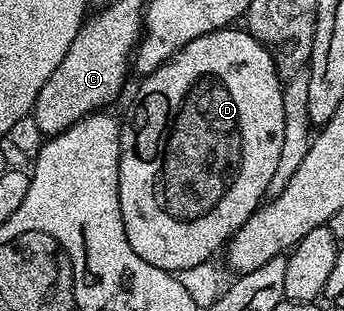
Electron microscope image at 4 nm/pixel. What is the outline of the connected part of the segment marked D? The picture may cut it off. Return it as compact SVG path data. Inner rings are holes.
M227 27L225 29L217 29L208 35L200 35L196 39L192 39L192 43L188 43L176 55L172 55L158 69L153 69L141 78L142 82L138 85L138 90L134 93L134 102L130 105L130 110L126 113L126 121L121 122L120 128L120 159L118 160L118 198L120 199L120 215L124 219L124 235L128 235L128 243L132 243L132 251L136 251L136 255L140 255L140 259L144 259L144 263L152 263L152 267L160 267L164 271L172 274L179 274L188 267L194 267L196 264L202 264L214 257L213 253L223 248L229 242L230 237L236 230L244 224L256 210L258 206L263 204L266 192L268 191L268 183L271 182L272 175L275 174L276 163L279 162L280 149L284 140L284 104L282 98L282 90L284 86L283 78L279 77L274 60L271 59L270 53L266 50L266 46L260 44L252 34L242 27Z

